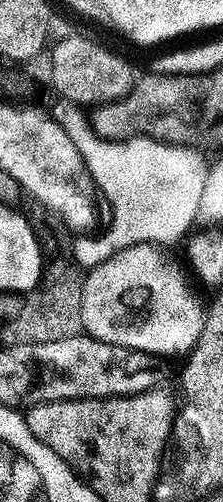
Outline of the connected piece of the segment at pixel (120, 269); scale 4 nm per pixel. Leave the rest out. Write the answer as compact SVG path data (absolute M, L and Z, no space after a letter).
M146 244L129 246L126 250L114 254L112 258L90 269L84 275L82 292L82 324L84 333L101 342L123 349L138 350L140 354L148 354L161 358L177 358L187 356L197 347L199 336L203 332L206 307L201 307L195 291L189 287L185 274L177 262L168 258L166 251Z

